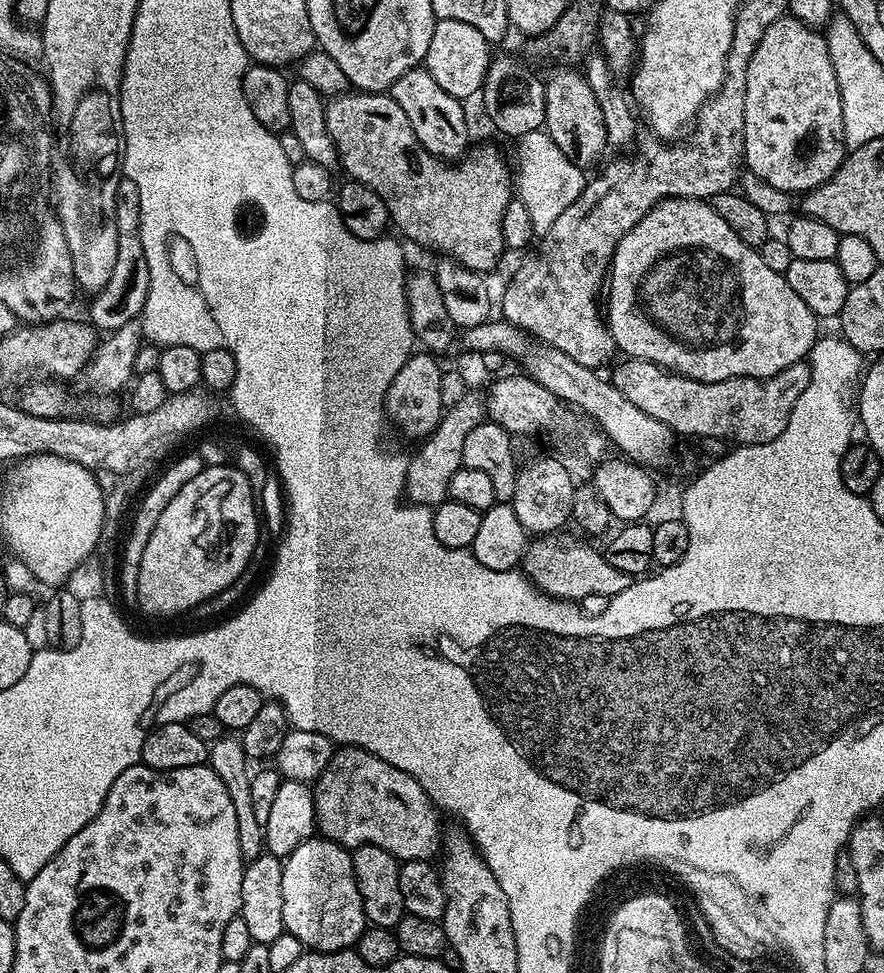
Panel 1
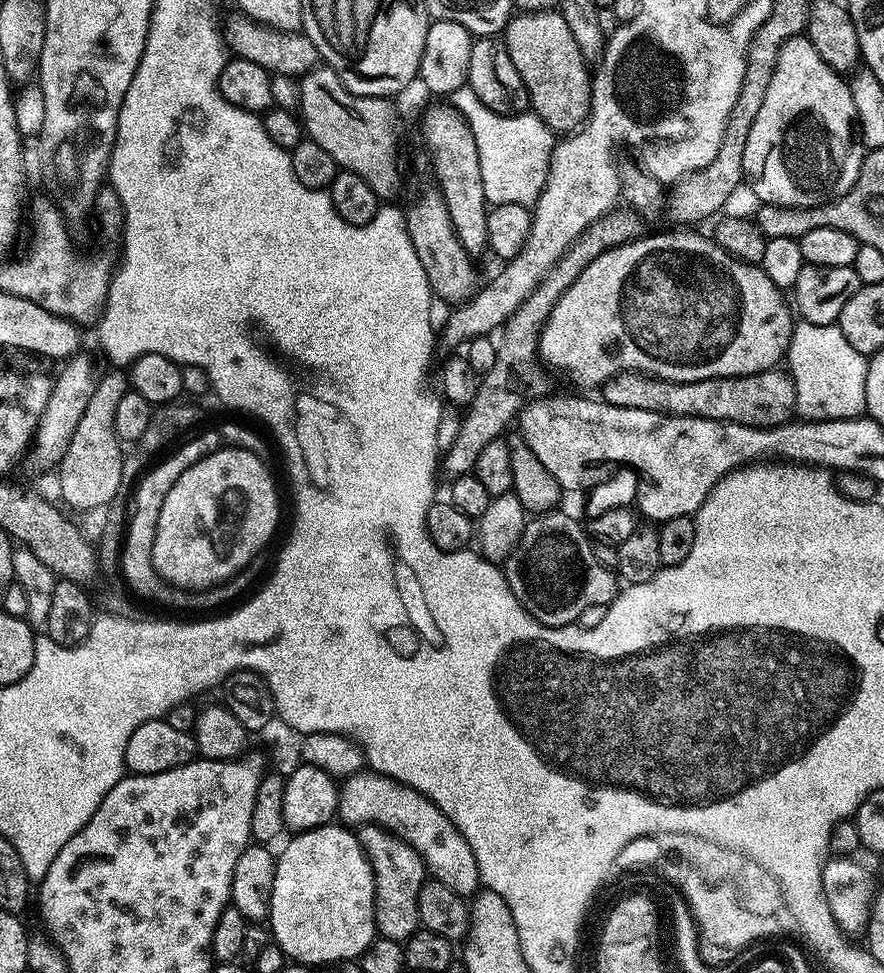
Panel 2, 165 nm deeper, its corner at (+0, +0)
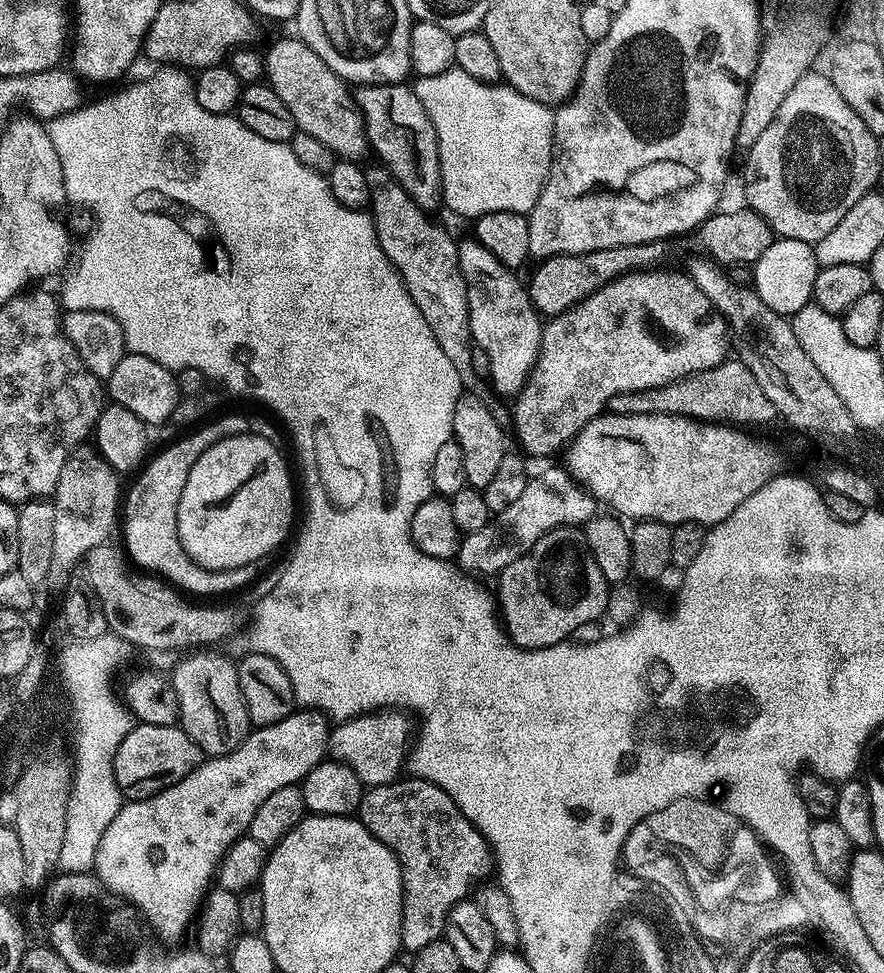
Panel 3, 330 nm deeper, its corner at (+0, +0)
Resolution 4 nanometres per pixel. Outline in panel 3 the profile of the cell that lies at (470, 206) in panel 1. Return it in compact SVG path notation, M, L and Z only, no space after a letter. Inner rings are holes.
M303 40L278 41L263 57L263 63L267 83L290 110L299 131L318 139L337 157L353 162L359 161L364 151L369 151L364 116L356 106L349 85L340 79L338 73L330 70L330 66L326 66L326 62L322 62L322 58L318 58L318 54L314 54Z

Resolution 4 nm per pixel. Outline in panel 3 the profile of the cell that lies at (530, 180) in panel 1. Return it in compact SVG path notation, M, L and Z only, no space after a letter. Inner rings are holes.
M455 66L442 74L419 77L414 87L426 114L430 114L434 130L440 128L438 140L452 144L452 176L468 176L468 208L480 208L480 216L486 214L484 208L490 208L493 212L531 212L542 194L552 165L553 109L534 98L526 98L521 92L515 92L507 83L479 84L470 78L470 74Z

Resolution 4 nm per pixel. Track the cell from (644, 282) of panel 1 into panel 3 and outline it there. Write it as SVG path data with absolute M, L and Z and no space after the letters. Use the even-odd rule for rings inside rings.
M640 270L617 276L579 304L551 317L543 325L540 352L528 380L514 398L516 405L510 408L510 420L516 423L516 436L525 448L523 451L529 457L554 455L586 422L607 409L616 392L666 386L678 378L723 364L730 352L730 340L712 340L712 328L692 324L692 320L696 316L664 316L664 276L644 276Z

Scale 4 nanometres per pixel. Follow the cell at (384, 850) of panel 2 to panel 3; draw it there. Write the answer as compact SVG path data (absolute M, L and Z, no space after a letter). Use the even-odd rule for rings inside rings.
M404 779L368 788L360 800L358 818L398 858L404 891L400 946L405 953L415 954L443 937L450 910L473 891L472 880L479 881L484 878L479 876L490 872L494 857L480 831L458 810L446 790L429 780Z

